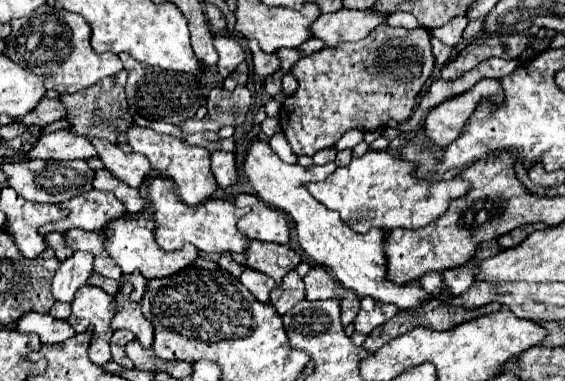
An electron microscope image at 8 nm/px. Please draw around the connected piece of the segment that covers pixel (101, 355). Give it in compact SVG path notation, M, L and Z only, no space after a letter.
M84 285L76 291L72 301L72 315L69 324L76 333L84 332L92 327L92 341L90 341L90 361L94 365L104 365L110 361L110 319L114 315L114 299L106 291L94 285Z

